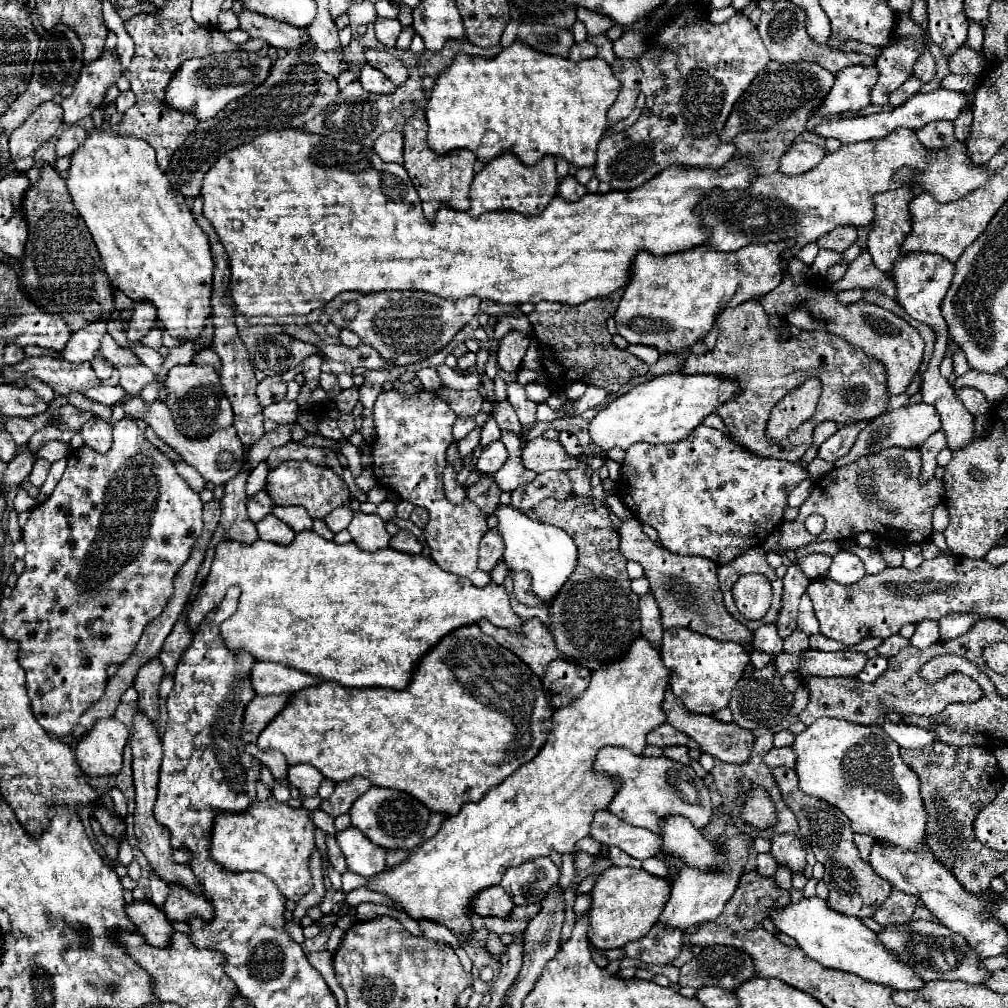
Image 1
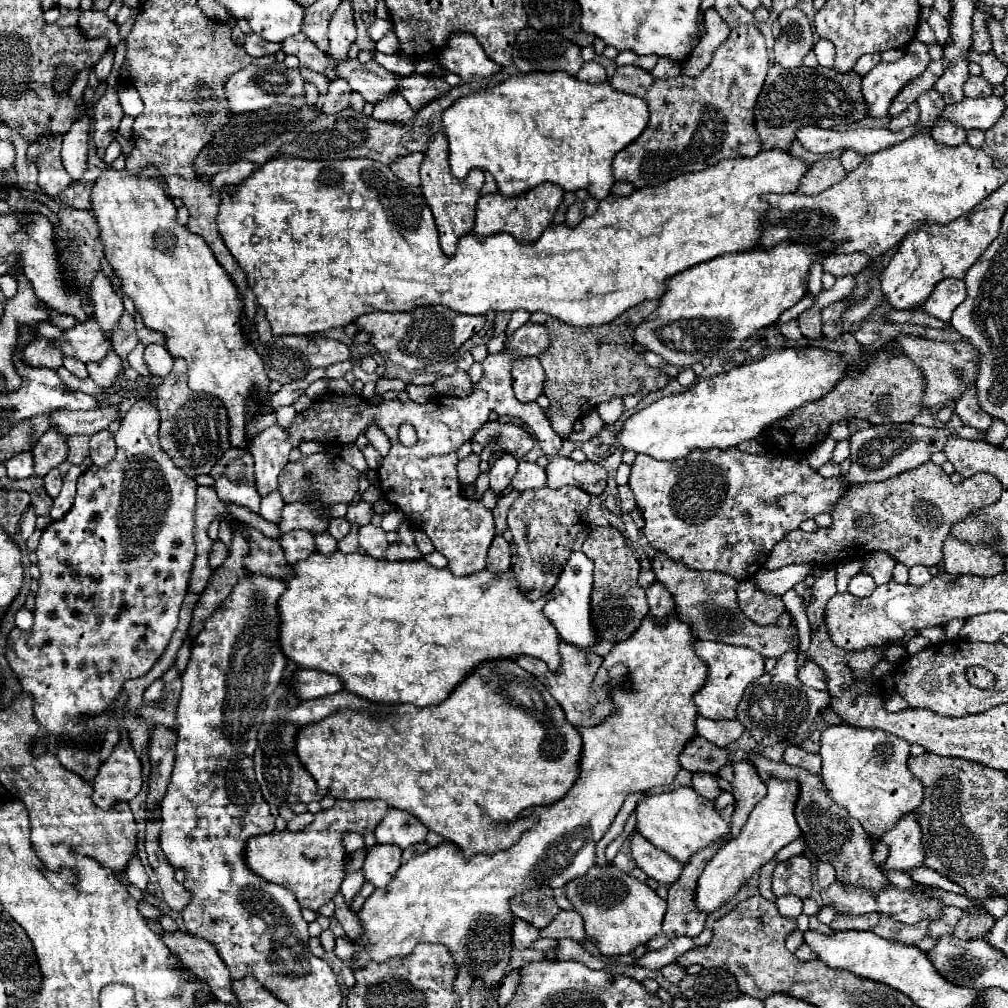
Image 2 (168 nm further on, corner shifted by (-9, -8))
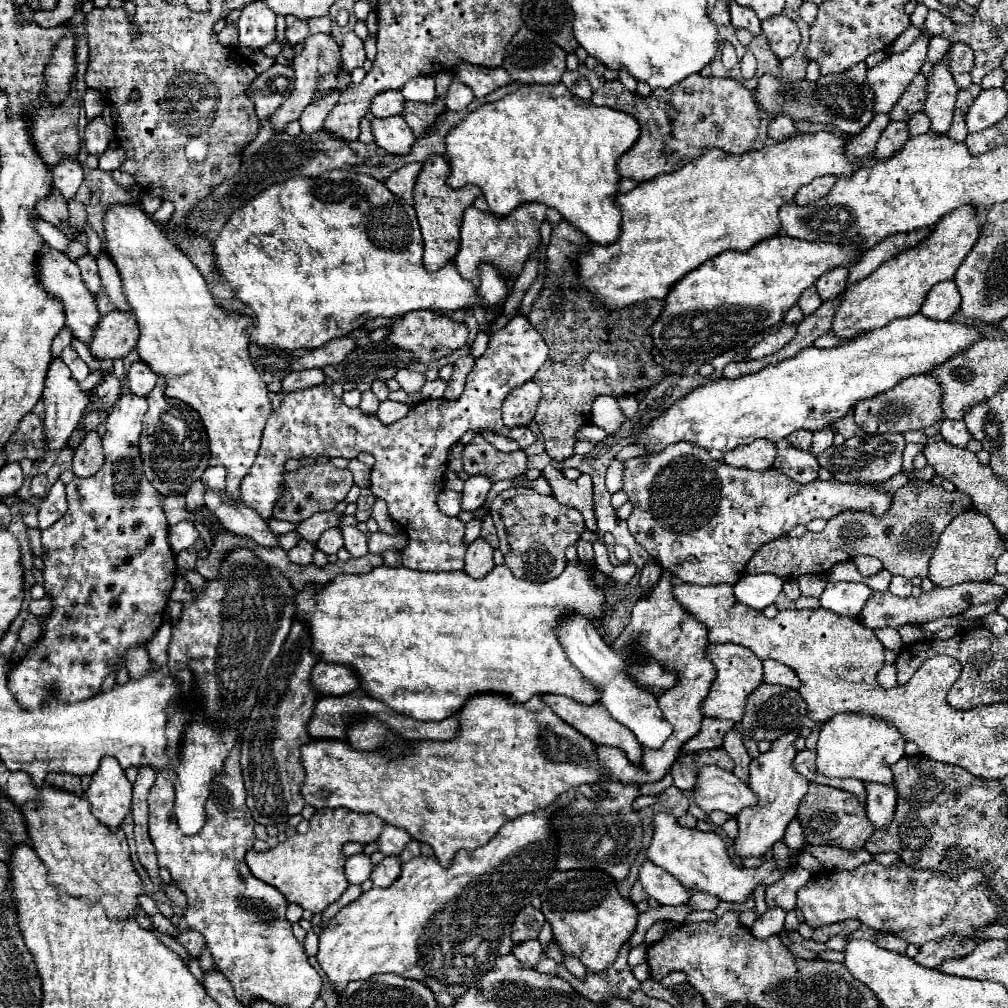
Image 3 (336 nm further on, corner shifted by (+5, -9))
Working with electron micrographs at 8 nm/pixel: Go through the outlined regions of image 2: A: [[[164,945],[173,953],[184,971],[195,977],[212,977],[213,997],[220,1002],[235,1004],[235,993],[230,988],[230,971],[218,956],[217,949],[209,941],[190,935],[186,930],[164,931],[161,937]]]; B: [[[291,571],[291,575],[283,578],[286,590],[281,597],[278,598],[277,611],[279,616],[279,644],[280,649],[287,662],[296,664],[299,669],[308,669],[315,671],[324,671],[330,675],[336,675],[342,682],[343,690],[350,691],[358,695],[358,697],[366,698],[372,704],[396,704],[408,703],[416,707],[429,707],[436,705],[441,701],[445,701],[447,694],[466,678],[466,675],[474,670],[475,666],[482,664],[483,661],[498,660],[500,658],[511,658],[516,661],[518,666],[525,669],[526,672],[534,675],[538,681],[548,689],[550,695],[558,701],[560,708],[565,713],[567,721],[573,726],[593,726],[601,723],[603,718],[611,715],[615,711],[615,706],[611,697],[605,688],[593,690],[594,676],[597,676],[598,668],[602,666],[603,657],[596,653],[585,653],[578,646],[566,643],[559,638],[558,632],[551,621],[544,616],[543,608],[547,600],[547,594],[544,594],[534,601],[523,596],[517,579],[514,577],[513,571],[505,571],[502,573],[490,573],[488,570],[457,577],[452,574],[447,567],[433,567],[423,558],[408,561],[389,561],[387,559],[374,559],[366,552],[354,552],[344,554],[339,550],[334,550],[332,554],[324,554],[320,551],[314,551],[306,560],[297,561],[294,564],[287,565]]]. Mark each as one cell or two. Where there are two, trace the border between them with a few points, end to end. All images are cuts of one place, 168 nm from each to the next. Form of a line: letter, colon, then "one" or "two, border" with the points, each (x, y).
A: one
B: two, border (560, 639), (560, 663), (555, 671), (534, 656), (522, 654), (515, 659)

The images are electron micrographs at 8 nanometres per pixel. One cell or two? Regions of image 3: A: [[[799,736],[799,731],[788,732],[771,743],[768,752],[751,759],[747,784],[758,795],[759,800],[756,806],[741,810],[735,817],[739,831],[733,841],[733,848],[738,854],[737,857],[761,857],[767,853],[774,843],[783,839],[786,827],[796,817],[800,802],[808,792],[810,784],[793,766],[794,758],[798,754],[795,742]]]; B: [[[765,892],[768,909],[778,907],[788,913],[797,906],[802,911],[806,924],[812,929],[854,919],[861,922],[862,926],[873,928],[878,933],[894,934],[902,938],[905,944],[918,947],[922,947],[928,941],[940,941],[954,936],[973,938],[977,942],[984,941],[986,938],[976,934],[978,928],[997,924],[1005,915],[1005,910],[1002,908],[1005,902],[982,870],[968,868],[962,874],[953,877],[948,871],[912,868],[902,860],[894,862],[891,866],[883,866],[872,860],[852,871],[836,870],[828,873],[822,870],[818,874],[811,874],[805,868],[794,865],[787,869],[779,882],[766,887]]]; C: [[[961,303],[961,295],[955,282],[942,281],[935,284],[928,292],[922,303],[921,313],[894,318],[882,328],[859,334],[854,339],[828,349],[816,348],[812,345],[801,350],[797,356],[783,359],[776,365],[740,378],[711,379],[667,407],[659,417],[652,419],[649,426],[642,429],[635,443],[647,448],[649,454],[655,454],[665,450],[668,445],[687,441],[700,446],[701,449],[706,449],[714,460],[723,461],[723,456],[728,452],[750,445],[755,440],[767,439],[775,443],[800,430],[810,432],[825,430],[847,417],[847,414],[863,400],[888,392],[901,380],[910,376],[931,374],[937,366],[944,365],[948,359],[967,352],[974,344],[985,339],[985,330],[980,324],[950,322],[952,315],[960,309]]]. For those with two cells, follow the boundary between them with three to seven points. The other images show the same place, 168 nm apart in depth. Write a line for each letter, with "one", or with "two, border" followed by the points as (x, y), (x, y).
A: one
B: two, border (812, 874), (796, 892), (797, 905)
C: two, border (921, 313), (933, 319), (949, 320)

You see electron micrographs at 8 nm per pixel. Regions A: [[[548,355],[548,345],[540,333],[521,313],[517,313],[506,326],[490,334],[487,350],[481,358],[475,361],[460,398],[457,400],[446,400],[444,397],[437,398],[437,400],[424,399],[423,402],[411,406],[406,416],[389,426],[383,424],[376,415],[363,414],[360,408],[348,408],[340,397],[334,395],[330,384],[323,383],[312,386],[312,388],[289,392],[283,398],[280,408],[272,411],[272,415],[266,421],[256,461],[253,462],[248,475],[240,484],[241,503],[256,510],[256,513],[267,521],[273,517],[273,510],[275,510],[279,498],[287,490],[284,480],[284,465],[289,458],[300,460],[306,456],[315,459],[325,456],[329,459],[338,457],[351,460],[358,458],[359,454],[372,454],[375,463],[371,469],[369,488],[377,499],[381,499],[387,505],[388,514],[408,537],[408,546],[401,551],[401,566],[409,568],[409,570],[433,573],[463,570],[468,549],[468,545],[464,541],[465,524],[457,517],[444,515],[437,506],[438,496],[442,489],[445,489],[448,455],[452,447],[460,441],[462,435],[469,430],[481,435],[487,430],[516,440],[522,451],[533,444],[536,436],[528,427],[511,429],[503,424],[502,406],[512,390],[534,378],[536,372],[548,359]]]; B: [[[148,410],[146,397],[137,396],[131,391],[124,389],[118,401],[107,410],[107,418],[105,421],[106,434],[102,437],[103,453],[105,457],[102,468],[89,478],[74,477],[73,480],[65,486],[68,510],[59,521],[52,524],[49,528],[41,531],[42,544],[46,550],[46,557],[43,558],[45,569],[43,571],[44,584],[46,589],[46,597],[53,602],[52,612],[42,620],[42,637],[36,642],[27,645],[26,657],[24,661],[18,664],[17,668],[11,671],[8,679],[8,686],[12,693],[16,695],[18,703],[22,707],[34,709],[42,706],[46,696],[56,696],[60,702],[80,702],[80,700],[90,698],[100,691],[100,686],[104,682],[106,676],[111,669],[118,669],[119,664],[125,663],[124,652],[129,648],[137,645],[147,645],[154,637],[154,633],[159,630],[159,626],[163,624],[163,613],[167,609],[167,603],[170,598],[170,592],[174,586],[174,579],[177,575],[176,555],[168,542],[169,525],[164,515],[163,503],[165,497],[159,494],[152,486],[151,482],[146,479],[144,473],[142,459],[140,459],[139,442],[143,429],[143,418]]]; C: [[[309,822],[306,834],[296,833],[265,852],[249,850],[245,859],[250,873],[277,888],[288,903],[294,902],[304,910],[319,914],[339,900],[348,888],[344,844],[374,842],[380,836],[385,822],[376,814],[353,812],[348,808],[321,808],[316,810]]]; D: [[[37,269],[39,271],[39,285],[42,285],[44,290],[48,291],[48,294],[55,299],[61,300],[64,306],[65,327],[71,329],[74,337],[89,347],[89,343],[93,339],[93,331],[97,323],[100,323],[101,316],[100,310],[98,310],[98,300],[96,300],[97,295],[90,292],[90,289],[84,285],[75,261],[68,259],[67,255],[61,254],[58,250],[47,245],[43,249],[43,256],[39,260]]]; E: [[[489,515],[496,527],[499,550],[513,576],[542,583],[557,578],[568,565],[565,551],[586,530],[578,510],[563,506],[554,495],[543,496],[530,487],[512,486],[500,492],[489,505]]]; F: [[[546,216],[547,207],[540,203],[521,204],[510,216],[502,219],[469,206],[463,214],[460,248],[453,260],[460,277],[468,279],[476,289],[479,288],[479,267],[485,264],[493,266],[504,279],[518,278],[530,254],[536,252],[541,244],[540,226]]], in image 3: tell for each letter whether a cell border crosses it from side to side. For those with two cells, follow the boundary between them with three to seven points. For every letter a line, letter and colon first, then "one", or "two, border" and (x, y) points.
A: one
B: one
C: one
D: one
E: one
F: one

